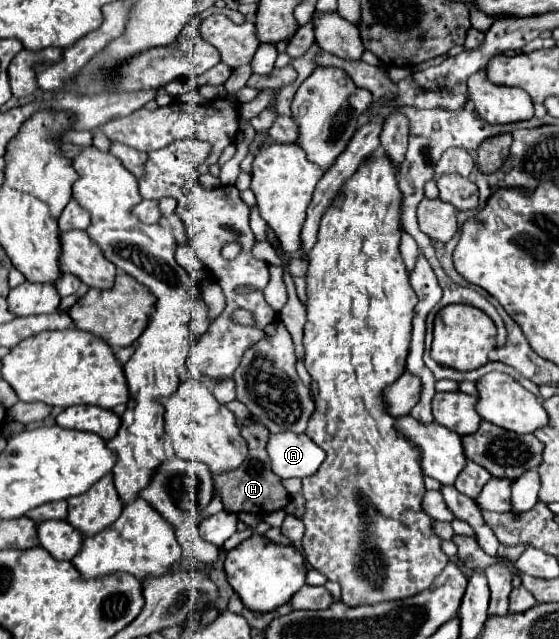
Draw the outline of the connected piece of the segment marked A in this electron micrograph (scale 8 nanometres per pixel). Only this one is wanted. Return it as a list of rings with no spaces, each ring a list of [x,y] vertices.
[[[291,431],[271,433],[267,453],[273,463],[273,473],[281,479],[313,475],[325,459],[325,453],[307,435]]]

